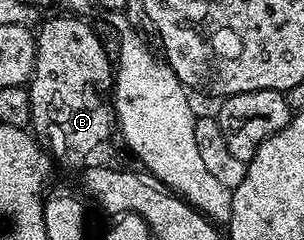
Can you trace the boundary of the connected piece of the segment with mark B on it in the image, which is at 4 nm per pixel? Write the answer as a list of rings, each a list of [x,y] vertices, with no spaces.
[[[66,16],[70,18],[50,18],[42,27],[37,27],[34,43],[36,44],[36,60],[34,61],[34,73],[31,74],[28,83],[30,92],[30,103],[32,104],[32,116],[30,117],[29,129],[35,139],[44,147],[45,153],[49,154],[55,163],[63,162],[66,166],[78,166],[106,137],[112,130],[112,102],[108,95],[112,90],[112,58],[106,55],[106,50],[102,47],[102,42],[98,39],[98,34],[92,27],[78,16]]]

